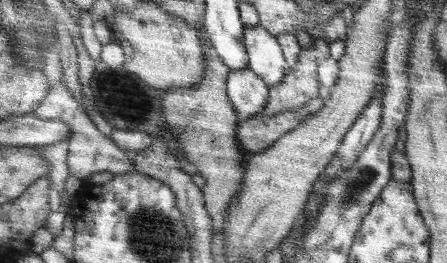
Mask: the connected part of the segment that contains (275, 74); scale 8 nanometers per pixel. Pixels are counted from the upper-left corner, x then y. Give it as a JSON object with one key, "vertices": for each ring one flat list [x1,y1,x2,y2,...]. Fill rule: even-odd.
{"vertices":[[260,25,245,27,243,42,248,54,248,68,259,75,266,85,280,83,288,72,288,66,275,36]]}

